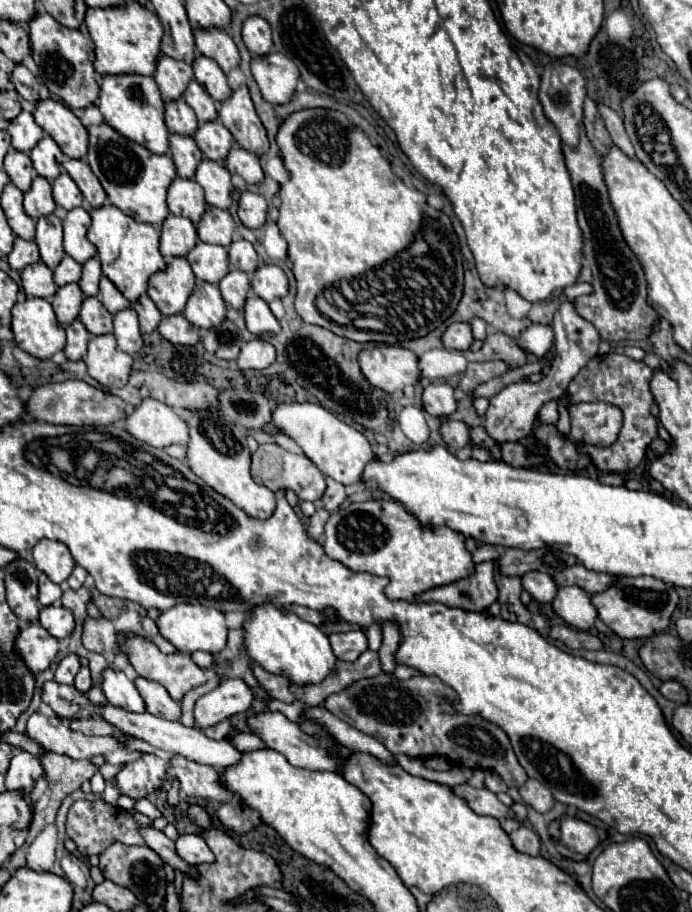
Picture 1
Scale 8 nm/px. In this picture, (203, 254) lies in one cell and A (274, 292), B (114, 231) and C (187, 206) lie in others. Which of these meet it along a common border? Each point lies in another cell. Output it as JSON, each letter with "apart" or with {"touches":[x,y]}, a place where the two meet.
{"A":"apart","B":"apart","C":"apart"}

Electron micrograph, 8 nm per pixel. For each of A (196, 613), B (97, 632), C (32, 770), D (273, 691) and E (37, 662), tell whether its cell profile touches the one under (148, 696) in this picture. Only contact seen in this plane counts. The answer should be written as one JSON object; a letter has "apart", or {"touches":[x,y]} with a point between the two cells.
{"A":"apart","B":"apart","C":"apart","D":"apart","E":"apart"}

